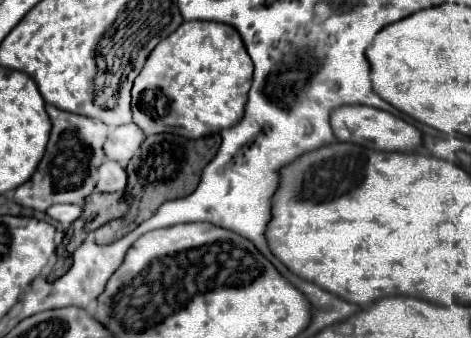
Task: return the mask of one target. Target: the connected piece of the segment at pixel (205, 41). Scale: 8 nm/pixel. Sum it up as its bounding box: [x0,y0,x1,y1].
[131,21,253,139]

